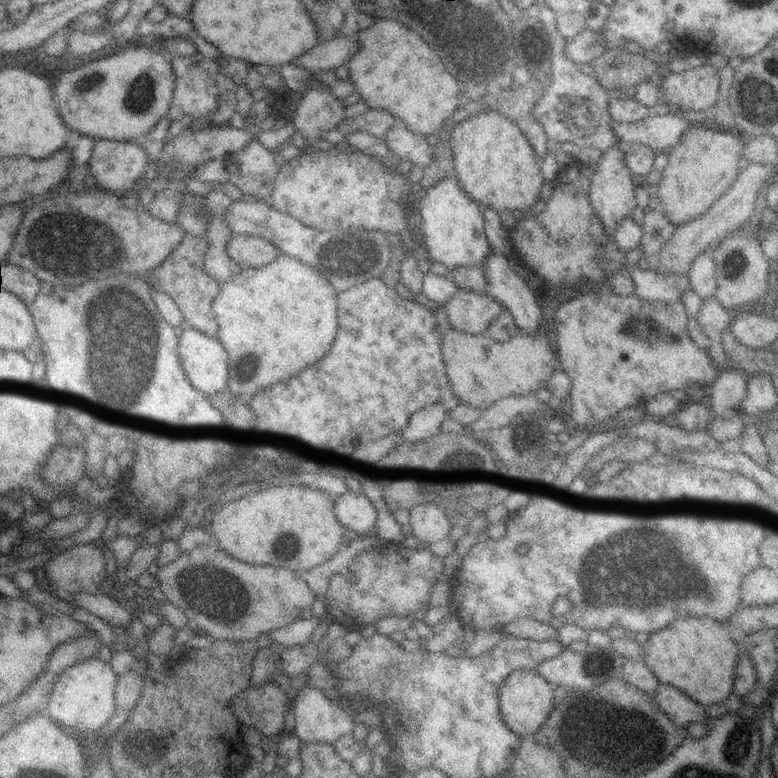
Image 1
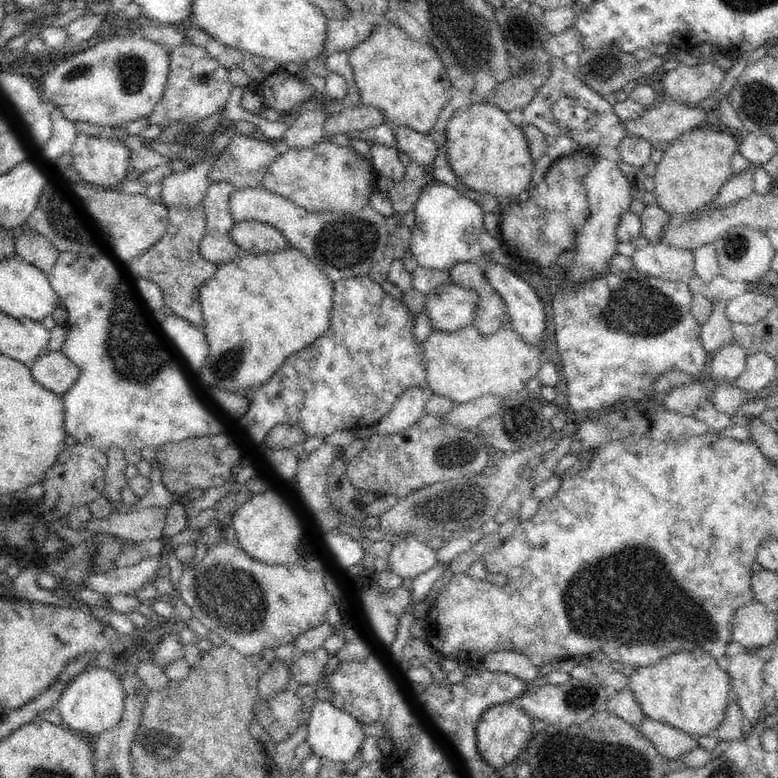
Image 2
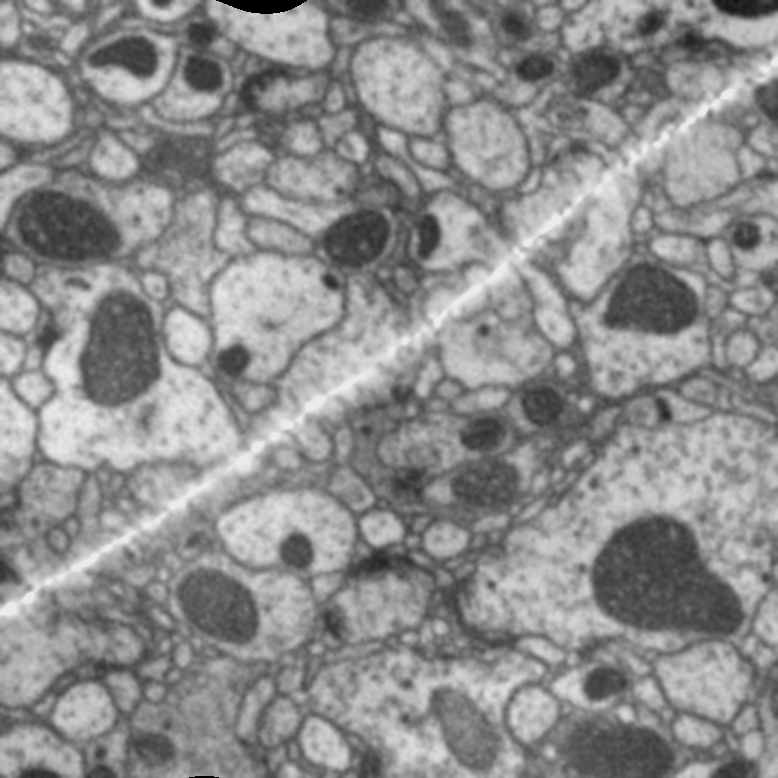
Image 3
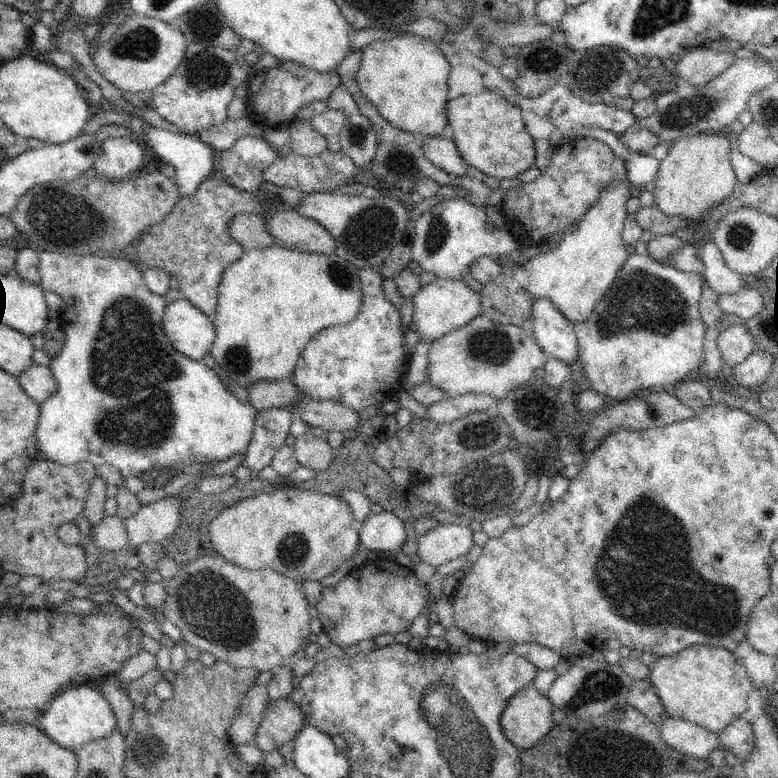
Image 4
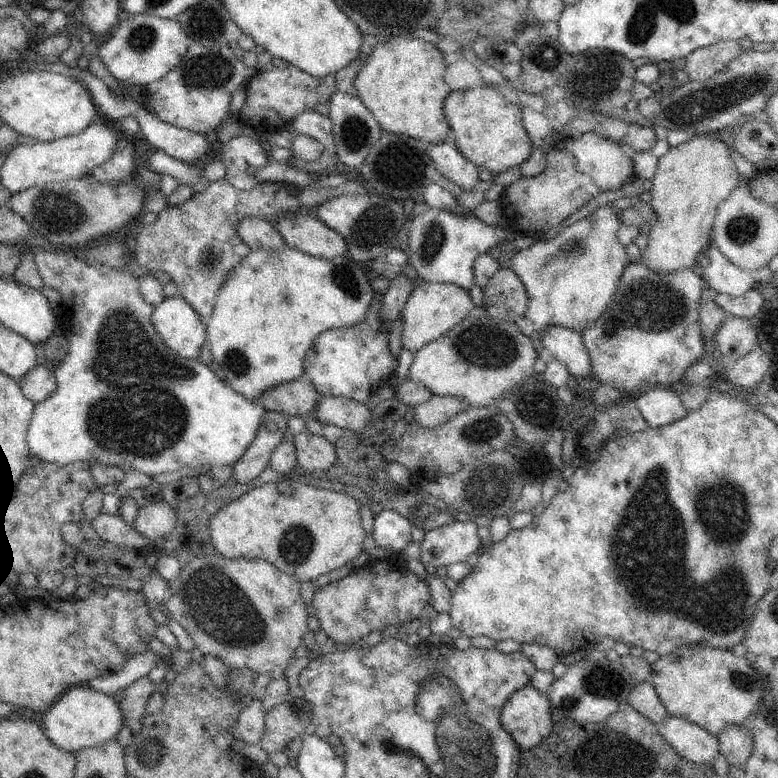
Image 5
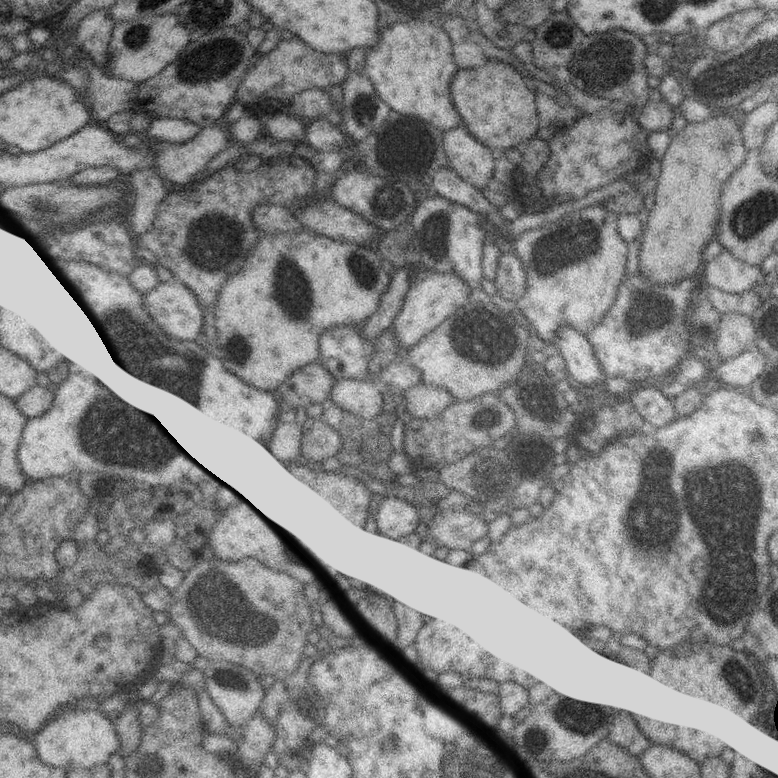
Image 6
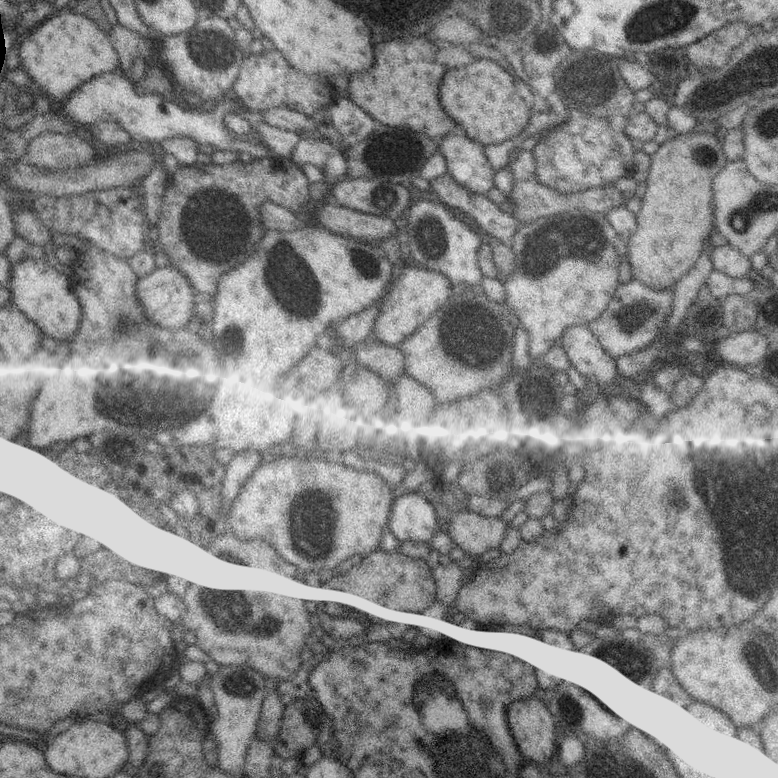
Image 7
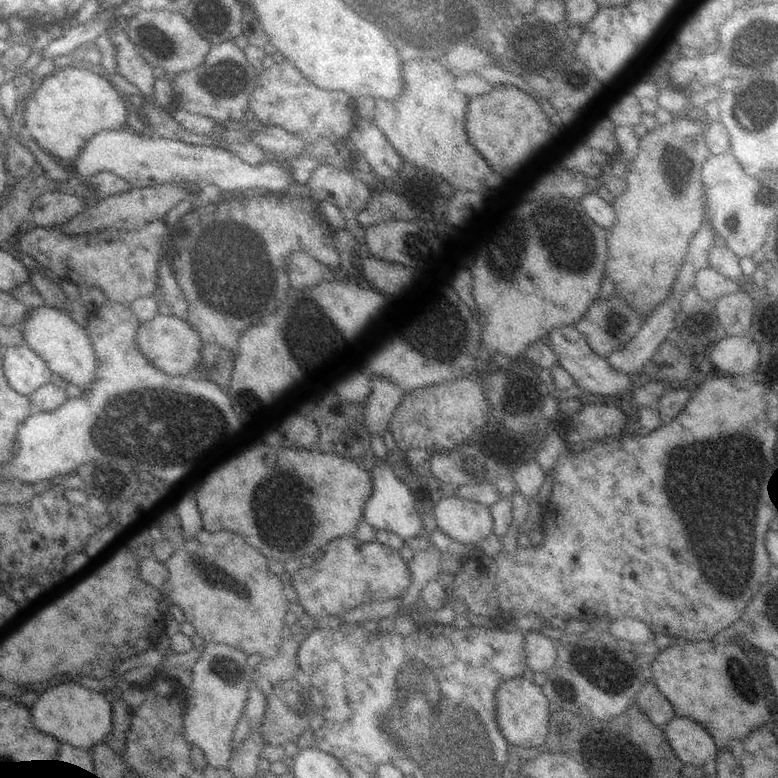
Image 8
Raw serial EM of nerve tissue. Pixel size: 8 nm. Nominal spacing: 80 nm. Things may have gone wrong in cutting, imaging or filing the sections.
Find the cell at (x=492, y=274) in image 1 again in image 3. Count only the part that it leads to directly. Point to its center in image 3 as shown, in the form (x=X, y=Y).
(x=551, y=313)

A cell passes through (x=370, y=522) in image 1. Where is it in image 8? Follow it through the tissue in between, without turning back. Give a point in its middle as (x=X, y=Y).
(x=393, y=508)

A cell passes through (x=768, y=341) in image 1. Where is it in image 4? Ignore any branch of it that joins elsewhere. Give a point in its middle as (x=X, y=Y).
(x=747, y=303)

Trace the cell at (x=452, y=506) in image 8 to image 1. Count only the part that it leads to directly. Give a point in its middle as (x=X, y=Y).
(x=428, y=523)

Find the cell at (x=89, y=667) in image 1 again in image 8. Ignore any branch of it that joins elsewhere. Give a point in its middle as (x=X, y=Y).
(x=74, y=715)

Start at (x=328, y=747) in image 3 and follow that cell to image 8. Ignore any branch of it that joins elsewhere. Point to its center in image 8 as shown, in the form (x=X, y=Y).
(x=317, y=772)

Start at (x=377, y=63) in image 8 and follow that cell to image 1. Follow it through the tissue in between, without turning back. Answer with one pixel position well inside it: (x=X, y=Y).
(x=249, y=20)

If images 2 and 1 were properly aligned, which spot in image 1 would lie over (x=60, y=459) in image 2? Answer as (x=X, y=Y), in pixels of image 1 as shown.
(x=45, y=450)

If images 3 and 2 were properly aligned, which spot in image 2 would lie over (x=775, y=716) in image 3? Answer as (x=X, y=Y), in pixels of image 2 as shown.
(x=759, y=727)

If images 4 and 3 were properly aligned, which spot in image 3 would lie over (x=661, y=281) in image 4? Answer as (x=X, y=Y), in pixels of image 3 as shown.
(x=668, y=276)

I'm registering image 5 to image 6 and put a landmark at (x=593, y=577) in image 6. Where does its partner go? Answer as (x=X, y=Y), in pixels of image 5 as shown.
(x=593, y=585)

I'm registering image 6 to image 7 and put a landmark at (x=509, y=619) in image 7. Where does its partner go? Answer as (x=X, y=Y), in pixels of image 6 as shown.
(x=465, y=666)

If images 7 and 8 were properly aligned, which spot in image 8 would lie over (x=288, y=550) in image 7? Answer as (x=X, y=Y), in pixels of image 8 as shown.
(x=257, y=540)

